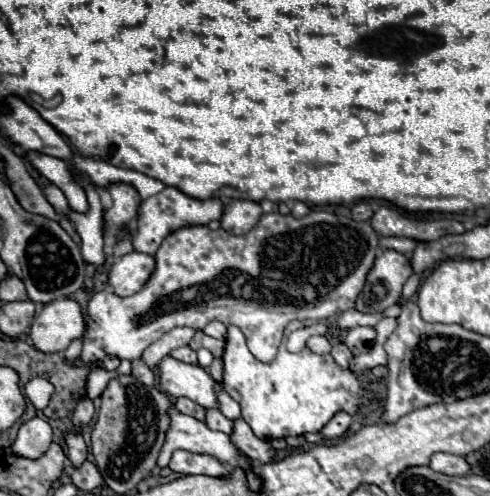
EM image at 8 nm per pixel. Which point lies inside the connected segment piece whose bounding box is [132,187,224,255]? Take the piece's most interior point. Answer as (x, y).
(158, 216)

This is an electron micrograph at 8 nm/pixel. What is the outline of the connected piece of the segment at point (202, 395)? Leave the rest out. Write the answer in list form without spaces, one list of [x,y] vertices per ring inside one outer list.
[[[166,355],[160,363],[160,377],[158,387],[172,399],[188,397],[202,407],[218,407],[214,395],[214,379],[198,365],[182,363],[170,355]]]

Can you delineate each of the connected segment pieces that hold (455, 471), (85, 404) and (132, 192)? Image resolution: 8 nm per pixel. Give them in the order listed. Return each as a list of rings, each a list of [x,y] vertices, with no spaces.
[[[434,453],[430,457],[430,469],[444,475],[468,475],[470,473],[470,465],[466,457],[452,455],[452,453]]]
[[[84,397],[84,399],[76,405],[76,409],[74,409],[72,425],[74,425],[76,429],[80,429],[82,425],[88,425],[88,423],[90,423],[92,415],[94,415],[94,405],[92,405],[90,397]]]
[[[110,183],[108,185],[110,195],[112,195],[112,209],[104,213],[104,221],[106,221],[106,233],[116,235],[118,229],[124,223],[132,221],[132,215],[136,215],[136,203],[140,203],[140,195],[138,191],[128,185],[128,183]]]

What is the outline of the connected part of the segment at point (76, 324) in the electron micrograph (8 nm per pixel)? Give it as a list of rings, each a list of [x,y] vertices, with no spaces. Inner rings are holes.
[[[62,299],[44,305],[32,325],[30,339],[34,341],[34,347],[40,347],[40,351],[58,353],[74,339],[80,339],[84,329],[86,325],[80,305],[74,299]]]

